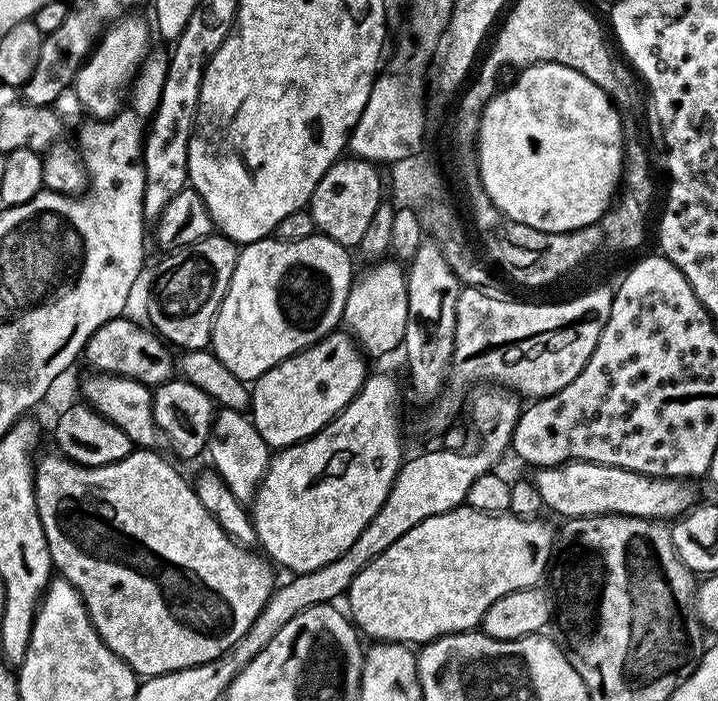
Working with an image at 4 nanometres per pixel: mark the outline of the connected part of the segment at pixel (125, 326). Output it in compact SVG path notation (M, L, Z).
M129 318L106 322L86 342L82 353L83 363L88 363L93 373L125 376L149 386L165 384L174 376L174 356L155 331L139 328Z

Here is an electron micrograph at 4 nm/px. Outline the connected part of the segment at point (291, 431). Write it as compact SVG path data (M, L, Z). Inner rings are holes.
M337 330L323 336L317 344L311 344L306 350L278 362L278 366L266 370L266 374L257 378L250 388L250 415L253 426L258 430L258 434L262 434L269 449L289 448L300 440L309 440L315 432L321 432L360 393L360 387L366 379L364 363L366 357L360 351L359 344L347 331Z

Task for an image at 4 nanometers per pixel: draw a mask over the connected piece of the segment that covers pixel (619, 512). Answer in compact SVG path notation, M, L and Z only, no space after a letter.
M570 460L566 464L556 464L553 468L537 468L534 472L534 483L538 494L542 494L545 509L549 513L557 512L560 518L637 516L668 522L683 516L698 500L687 479L647 476L634 470L585 460Z

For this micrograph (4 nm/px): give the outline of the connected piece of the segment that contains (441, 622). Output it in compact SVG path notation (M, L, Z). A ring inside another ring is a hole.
M461 506L418 522L418 526L406 530L394 546L382 550L378 558L371 560L348 587L347 611L355 627L365 637L373 636L371 639L376 642L423 646L452 632L470 632L483 621L486 610L490 610L498 598L523 588L537 587L543 576L545 579L553 543L554 528L544 518L522 520L511 514L491 516Z

